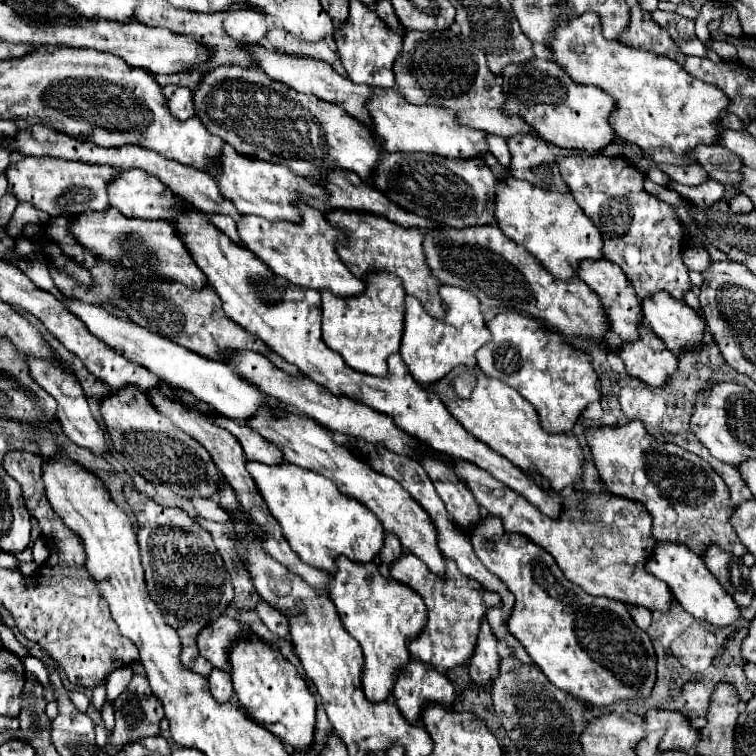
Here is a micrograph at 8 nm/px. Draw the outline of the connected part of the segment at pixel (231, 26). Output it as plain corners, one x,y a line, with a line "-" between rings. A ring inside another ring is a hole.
236,9
230,11
224,19
224,31
244,43
260,43
266,35
266,17
254,9

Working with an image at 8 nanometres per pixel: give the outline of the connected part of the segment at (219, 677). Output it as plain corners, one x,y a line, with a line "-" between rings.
212,669
210,677
208,677
208,683
210,683
210,693
212,693
212,697
214,697
218,703
228,703
228,701
230,701
232,693
234,693
234,691
232,691
230,673

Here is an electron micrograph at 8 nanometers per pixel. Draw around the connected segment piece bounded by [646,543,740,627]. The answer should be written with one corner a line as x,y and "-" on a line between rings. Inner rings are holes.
656,543
654,555
646,563
646,571
662,579
670,587
674,599
684,607
684,611
688,611
696,619
716,627
726,627
728,623
736,623
740,619
740,607
734,603
734,599
730,599
730,595
726,595
714,575
710,575
704,561
688,547
682,547
678,543

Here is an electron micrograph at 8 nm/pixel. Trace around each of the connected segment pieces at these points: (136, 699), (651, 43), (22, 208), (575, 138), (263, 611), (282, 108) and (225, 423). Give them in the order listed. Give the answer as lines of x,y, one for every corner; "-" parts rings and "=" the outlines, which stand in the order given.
134,675
128,689
114,701
116,725
106,749
114,755
126,743
142,739
142,735
160,735
164,707
150,691
146,677
=
632,7
632,19
628,31
622,33
622,43
634,49
646,49
654,51
656,55
664,55
668,59
674,59
676,63
684,65
686,55
678,49
678,45
672,41
666,29
662,29
650,13
642,11
640,7
=
18,203
10,223
8,223
8,233
12,237
18,237
18,233
22,231
24,225
46,225
50,219
50,215
42,215
42,211
38,211
36,207
30,207
30,203
=
532,59
528,63
510,65
502,75
502,89
508,99
504,103
506,113
518,113
526,119
528,125
536,129
536,133
564,149
582,149
582,151
602,151
614,143
616,131
610,123
610,115
614,115
614,99
606,95
602,89
594,85
578,85
570,75
562,71
554,61
=
260,603
258,605
258,617
264,621
264,625
278,637
288,639
290,637
290,621
286,621
286,615
274,607
270,607
268,603
=
218,67
194,91
196,115
212,135
230,143
240,155
280,163
306,179
322,179
332,169
354,171
370,181
380,161
382,139
342,107
314,95
298,93
286,83
270,79
262,69
=
216,417
216,423
222,429
228,429
240,441
244,455
246,455
246,461
258,461
258,463
282,463
282,461
286,461
284,455
268,439
262,439
262,435
252,431
248,425
240,425
240,423
226,419
226,417

